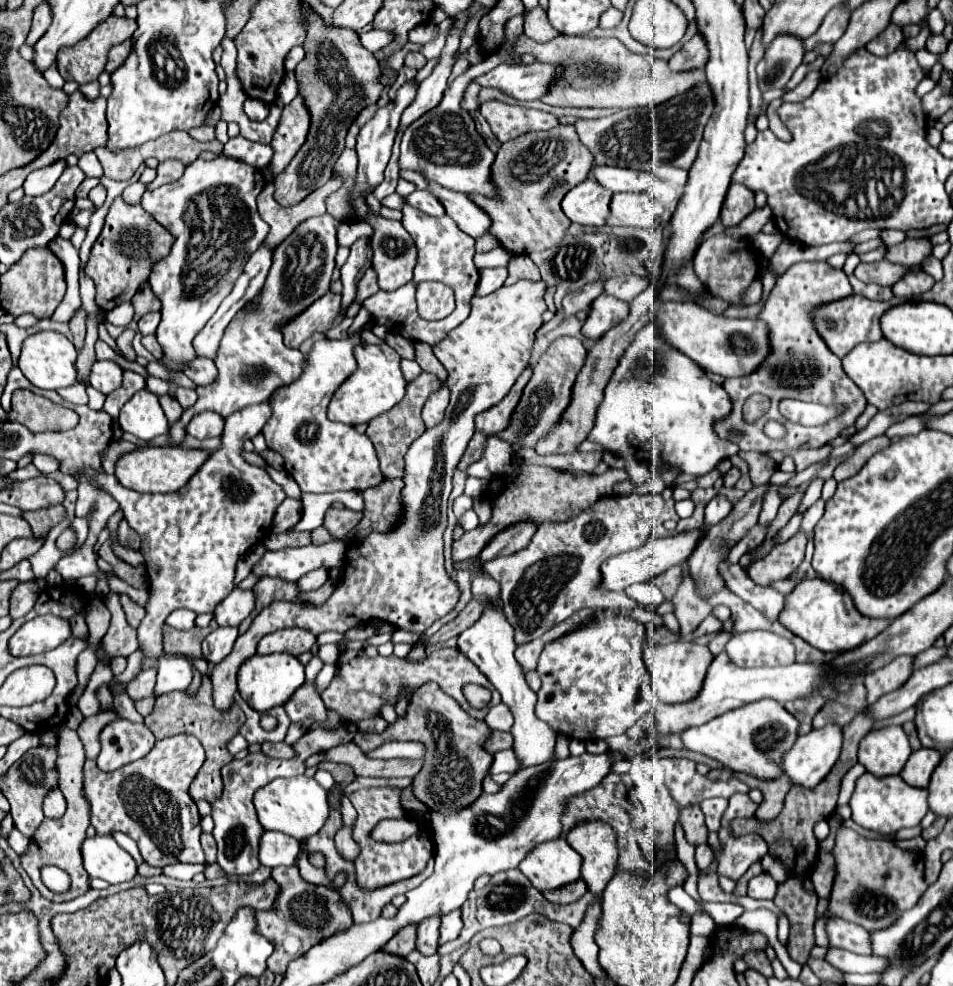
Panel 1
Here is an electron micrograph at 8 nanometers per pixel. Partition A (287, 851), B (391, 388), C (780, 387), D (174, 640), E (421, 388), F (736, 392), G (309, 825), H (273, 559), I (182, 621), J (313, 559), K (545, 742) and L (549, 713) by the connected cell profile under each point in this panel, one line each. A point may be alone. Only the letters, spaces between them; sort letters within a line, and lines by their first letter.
A
B
C F
D
E
G
H J
I
K
L

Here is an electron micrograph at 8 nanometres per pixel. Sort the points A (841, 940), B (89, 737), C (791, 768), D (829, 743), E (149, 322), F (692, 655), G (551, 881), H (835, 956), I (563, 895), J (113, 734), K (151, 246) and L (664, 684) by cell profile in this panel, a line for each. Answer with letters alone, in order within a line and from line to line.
A
B
C D
E
F L
G
H
I
J
K

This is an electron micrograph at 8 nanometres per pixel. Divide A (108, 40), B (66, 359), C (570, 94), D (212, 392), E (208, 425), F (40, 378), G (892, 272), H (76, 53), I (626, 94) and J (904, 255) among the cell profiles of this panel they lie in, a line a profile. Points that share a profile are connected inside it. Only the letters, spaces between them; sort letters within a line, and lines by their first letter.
A H
B F
C I
D
E
G
J

